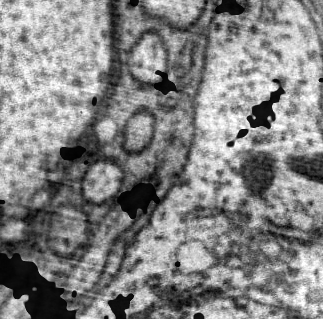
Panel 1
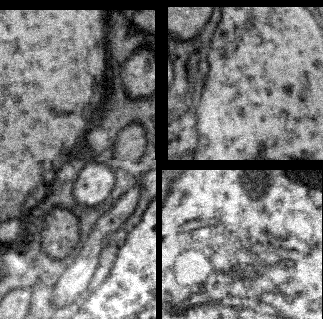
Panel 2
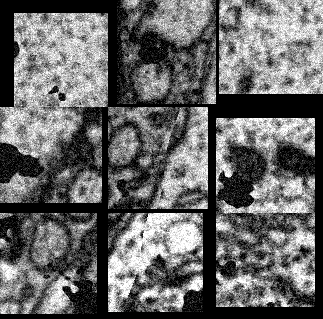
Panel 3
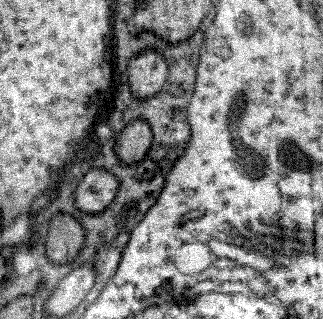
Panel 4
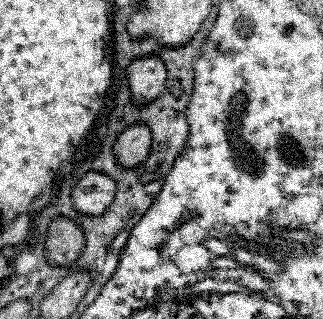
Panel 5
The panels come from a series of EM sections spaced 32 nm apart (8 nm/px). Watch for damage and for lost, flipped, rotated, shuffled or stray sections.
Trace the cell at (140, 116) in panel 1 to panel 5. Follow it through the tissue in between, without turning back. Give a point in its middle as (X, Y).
(132, 148)

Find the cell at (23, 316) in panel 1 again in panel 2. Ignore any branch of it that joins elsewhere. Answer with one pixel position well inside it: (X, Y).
(13, 310)

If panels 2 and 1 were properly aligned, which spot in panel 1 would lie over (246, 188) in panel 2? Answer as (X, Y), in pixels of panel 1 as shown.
(247, 178)

